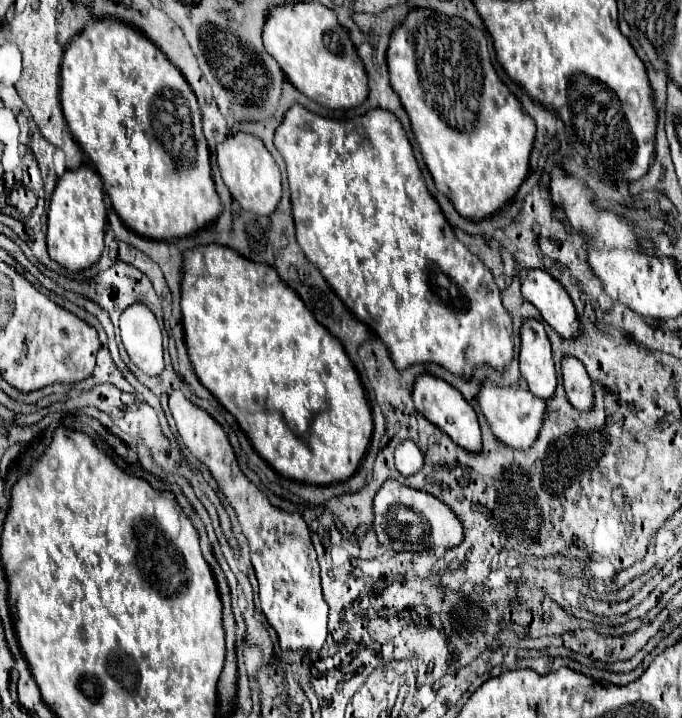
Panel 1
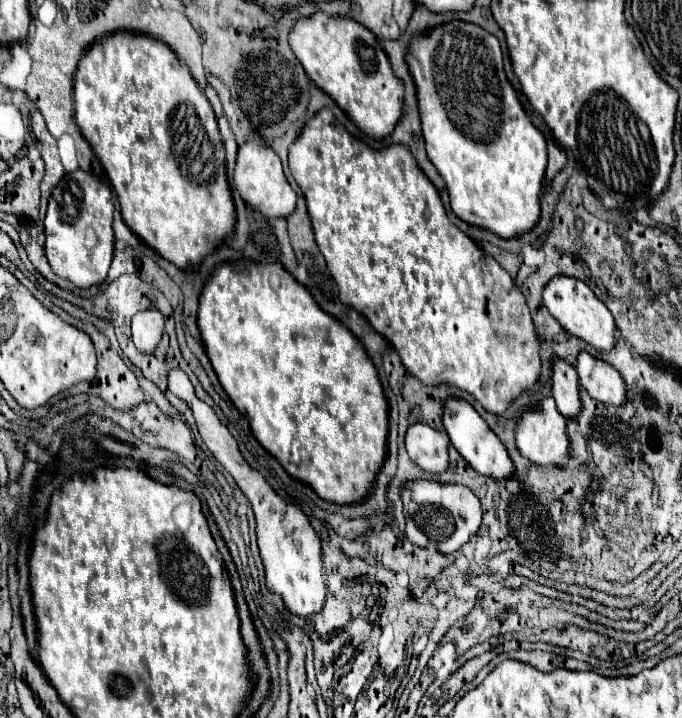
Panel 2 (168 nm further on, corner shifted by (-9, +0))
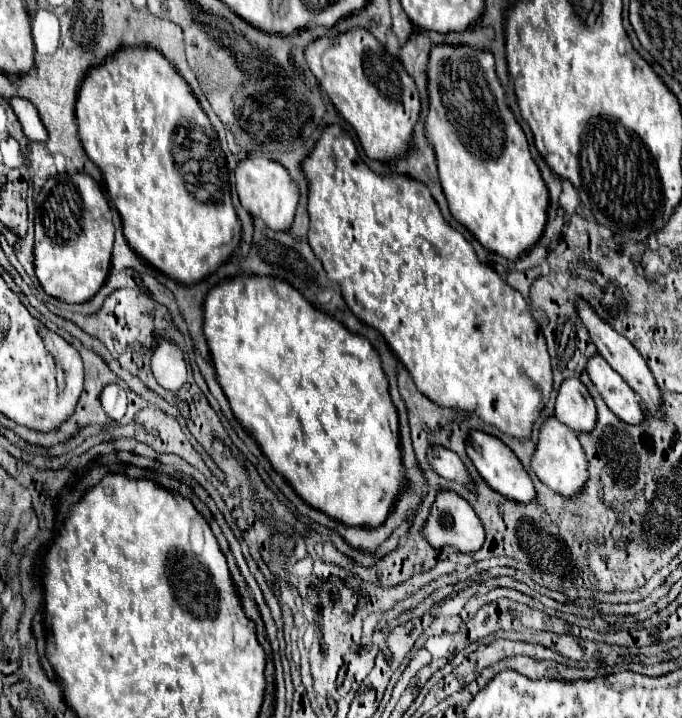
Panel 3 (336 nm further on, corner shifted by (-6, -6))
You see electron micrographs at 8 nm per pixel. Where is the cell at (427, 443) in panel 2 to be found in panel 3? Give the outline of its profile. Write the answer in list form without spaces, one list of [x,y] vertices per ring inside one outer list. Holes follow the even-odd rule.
[[[430,446],[428,452],[426,452],[426,460],[434,468],[434,472],[440,474],[444,480],[464,482],[464,484],[468,484],[472,488],[462,460],[452,450],[448,450],[444,446]]]

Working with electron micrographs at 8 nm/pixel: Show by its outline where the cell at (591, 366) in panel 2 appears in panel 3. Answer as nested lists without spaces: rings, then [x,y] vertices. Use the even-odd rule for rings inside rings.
[[[592,356],[586,364],[588,378],[604,398],[606,406],[624,422],[636,424],[642,422],[642,410],[640,410],[640,400],[636,392],[624,382],[624,378],[610,368],[610,364],[600,356]]]

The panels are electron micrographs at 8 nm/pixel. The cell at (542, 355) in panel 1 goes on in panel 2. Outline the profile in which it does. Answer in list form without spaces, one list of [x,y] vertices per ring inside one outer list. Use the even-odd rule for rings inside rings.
[[[563,360],[553,362],[553,398],[557,402],[559,412],[565,418],[579,416],[581,398],[579,398],[579,378],[571,364]]]

